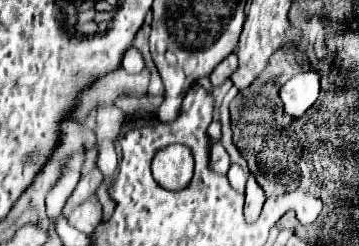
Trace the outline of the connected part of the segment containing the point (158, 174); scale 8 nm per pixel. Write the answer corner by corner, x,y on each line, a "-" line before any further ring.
182,144
165,147
152,160
152,176
166,190
182,190
193,176
194,159

